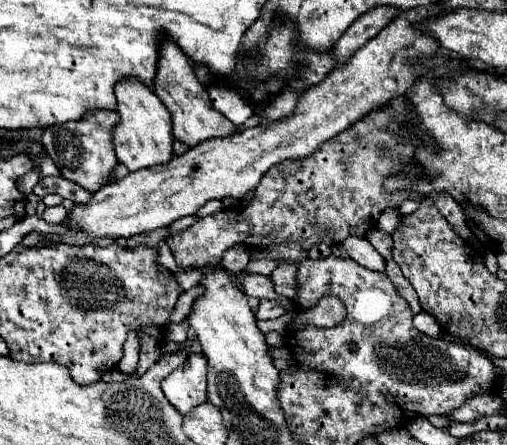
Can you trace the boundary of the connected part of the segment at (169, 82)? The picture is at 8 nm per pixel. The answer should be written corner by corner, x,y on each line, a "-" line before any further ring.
165,42
159,50
159,70
155,78
155,94
161,98
165,108
173,118
173,136
187,144
197,146
209,138
221,138
235,134
235,124
229,122
221,112
217,112
209,100
207,90
199,84
191,62
181,54
181,50
173,42

